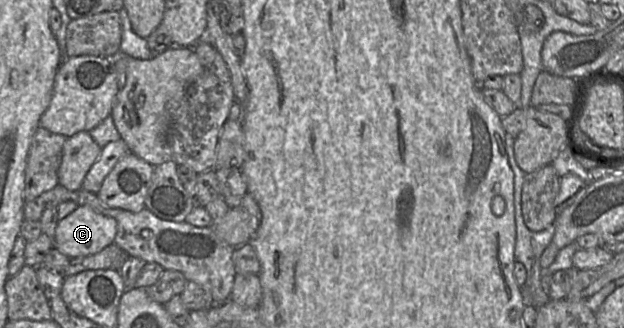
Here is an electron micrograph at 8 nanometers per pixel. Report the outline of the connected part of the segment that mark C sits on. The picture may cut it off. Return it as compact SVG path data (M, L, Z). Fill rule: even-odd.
M78 206L56 226L54 248L68 258L93 255L114 242L115 219Z

